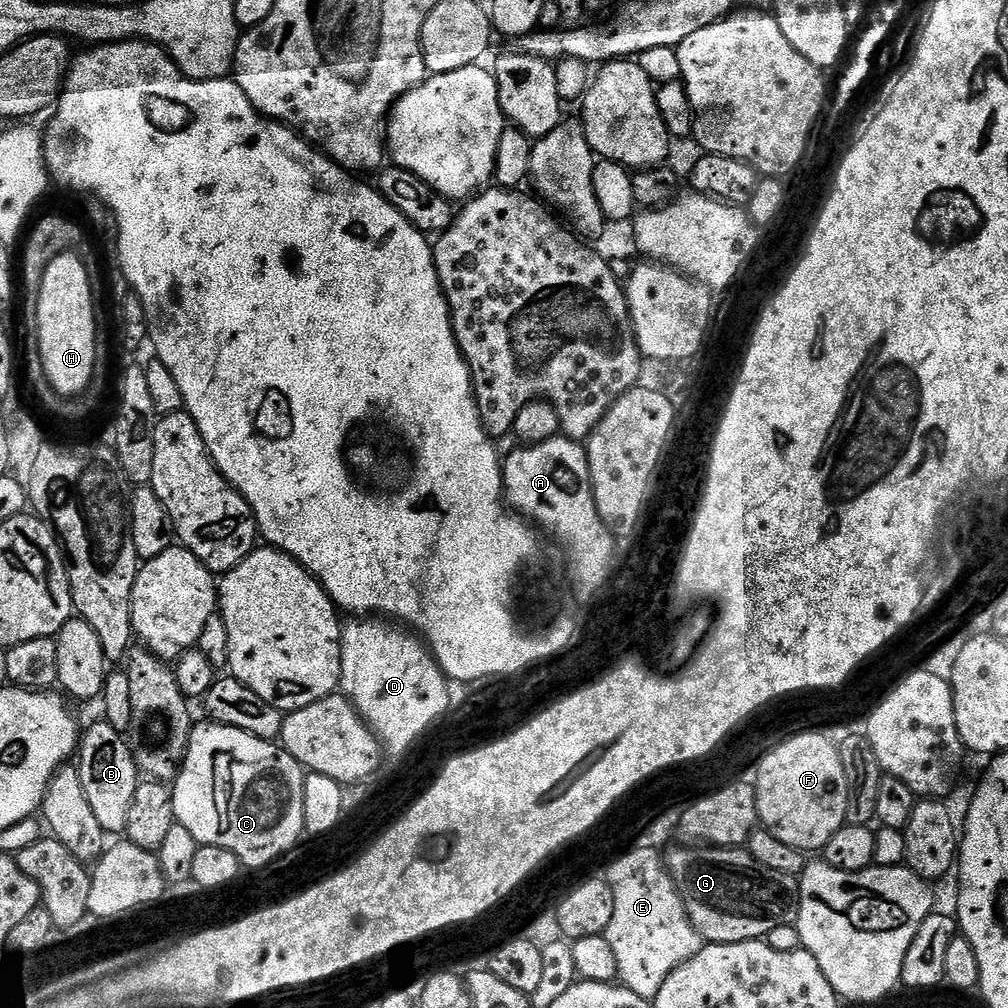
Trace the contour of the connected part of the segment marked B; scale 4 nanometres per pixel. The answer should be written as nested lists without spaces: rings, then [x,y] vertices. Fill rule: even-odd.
[[[100,722],[89,732],[83,733],[78,745],[79,760],[78,783],[82,786],[82,790],[86,790],[86,802],[90,802],[94,818],[98,818],[98,826],[102,826],[106,834],[123,833],[130,798],[134,798],[134,790],[138,783],[136,759],[132,757],[132,749],[129,748],[127,739],[107,722]]]

